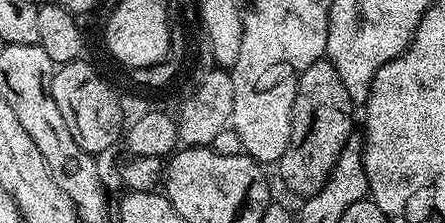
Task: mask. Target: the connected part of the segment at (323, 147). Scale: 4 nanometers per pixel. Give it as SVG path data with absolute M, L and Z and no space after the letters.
M329 60L314 62L300 76L292 112L292 132L288 140L288 148L281 160L276 163L277 169L282 169L282 178L292 193L309 196L324 188L344 144L352 137L353 130L350 129L354 126L354 110L356 103L348 96L348 88L344 88L344 80L340 80L336 68L332 68Z

